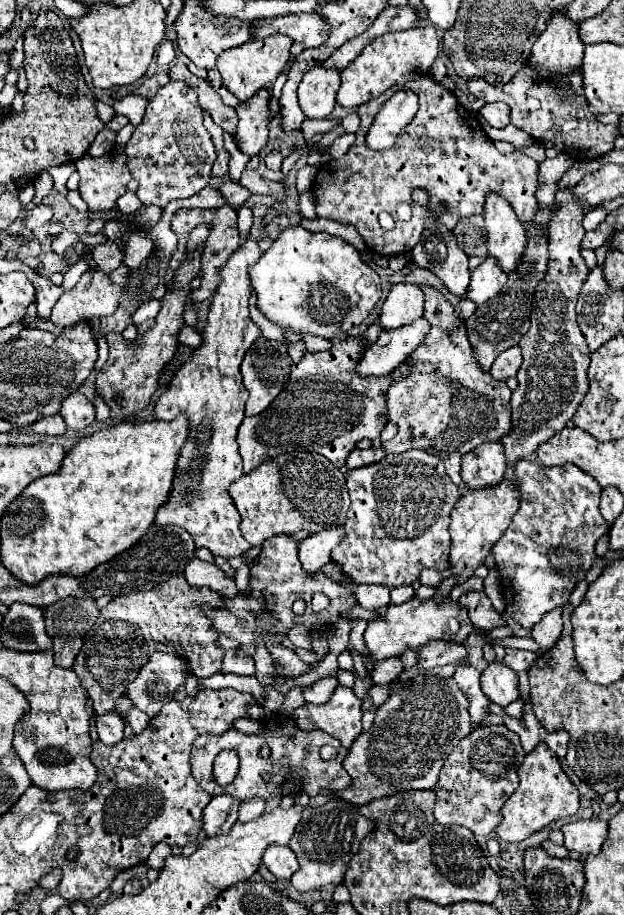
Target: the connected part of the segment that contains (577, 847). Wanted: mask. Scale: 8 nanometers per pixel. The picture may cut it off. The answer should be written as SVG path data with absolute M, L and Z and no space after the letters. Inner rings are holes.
M576 820L562 826L564 846L578 854L598 854L606 836L608 824L604 820Z

